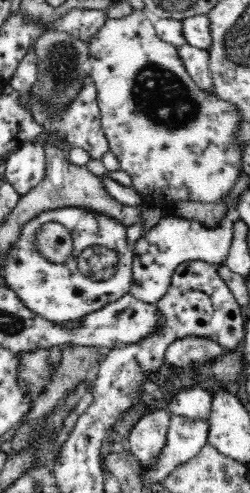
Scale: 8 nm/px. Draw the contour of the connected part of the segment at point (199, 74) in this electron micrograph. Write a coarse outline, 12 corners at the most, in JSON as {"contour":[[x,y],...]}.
{"contour":[[184,43],[178,58],[202,91],[214,95],[208,50]]}

